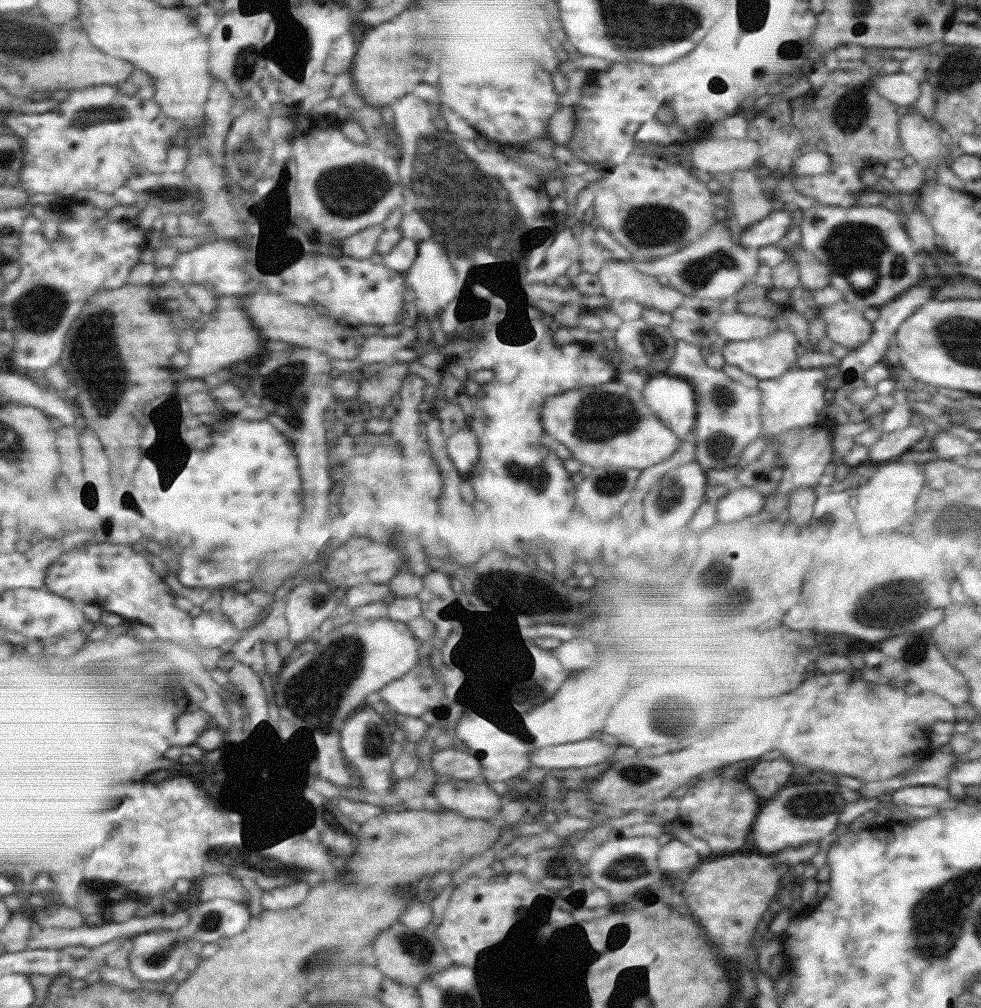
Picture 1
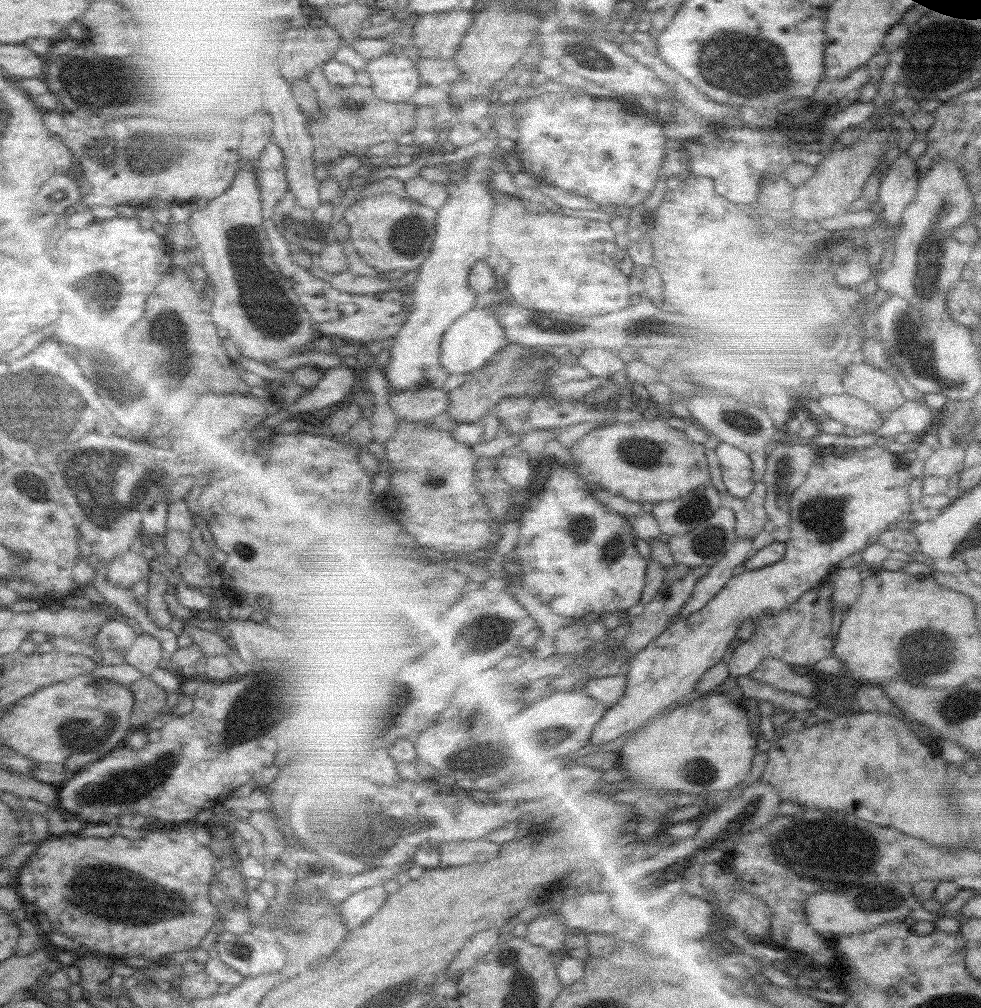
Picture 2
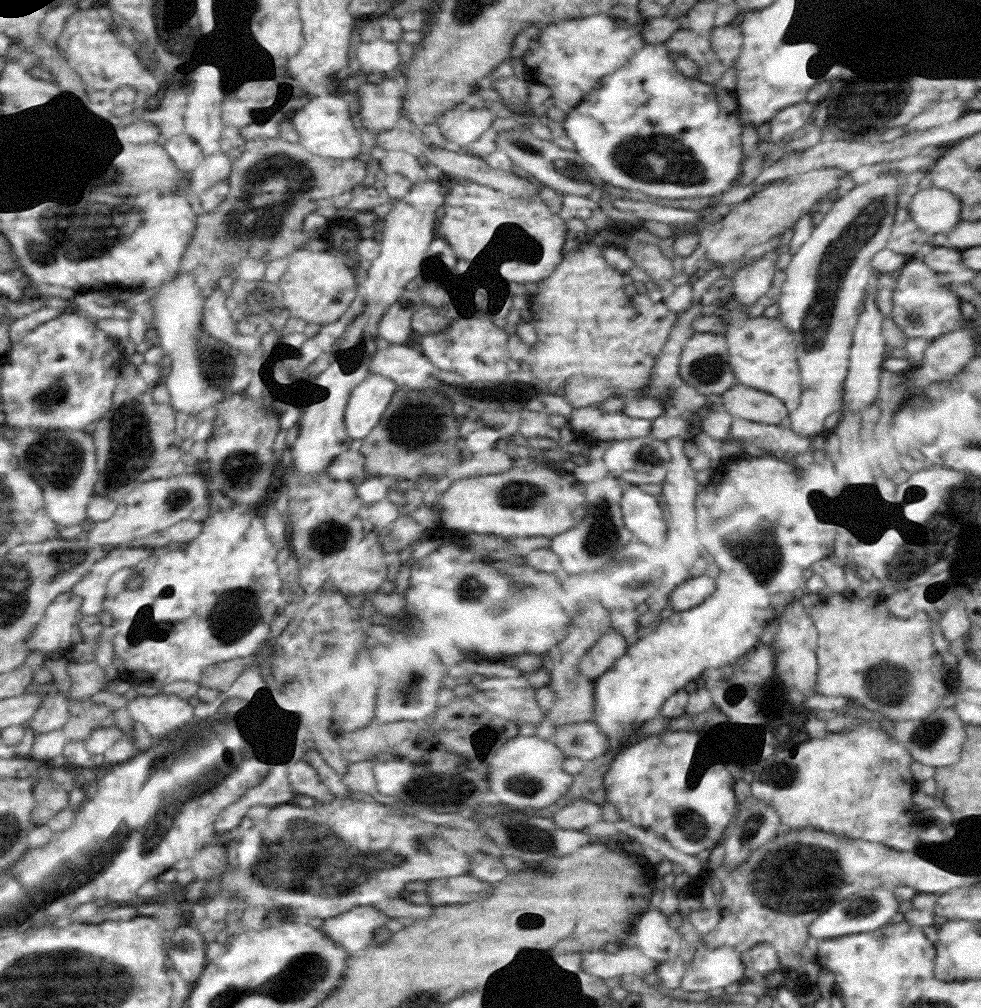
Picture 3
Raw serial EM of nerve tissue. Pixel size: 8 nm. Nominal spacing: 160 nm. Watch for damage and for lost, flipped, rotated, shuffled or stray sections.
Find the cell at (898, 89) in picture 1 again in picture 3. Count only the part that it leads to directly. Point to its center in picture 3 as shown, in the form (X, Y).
(936, 211)

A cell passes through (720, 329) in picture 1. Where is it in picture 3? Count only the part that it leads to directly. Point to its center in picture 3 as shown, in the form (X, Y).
(773, 438)

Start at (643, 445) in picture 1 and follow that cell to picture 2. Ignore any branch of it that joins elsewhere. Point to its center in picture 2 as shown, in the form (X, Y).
(653, 461)

